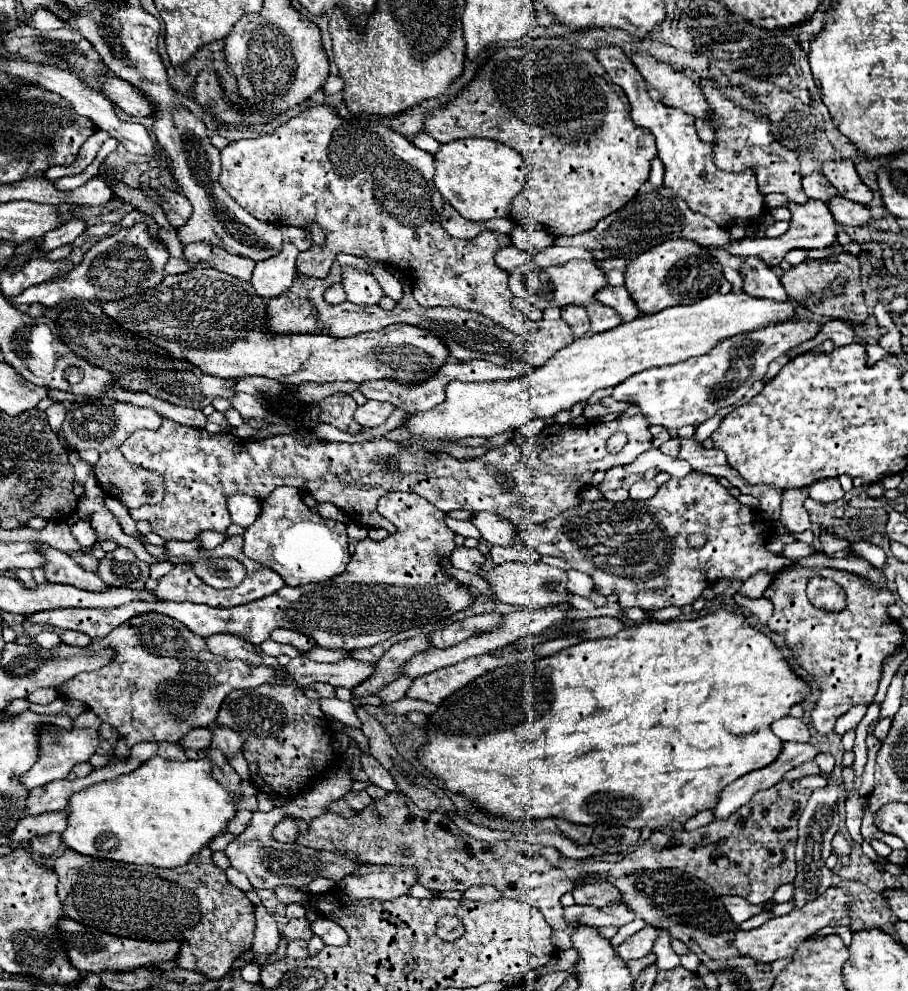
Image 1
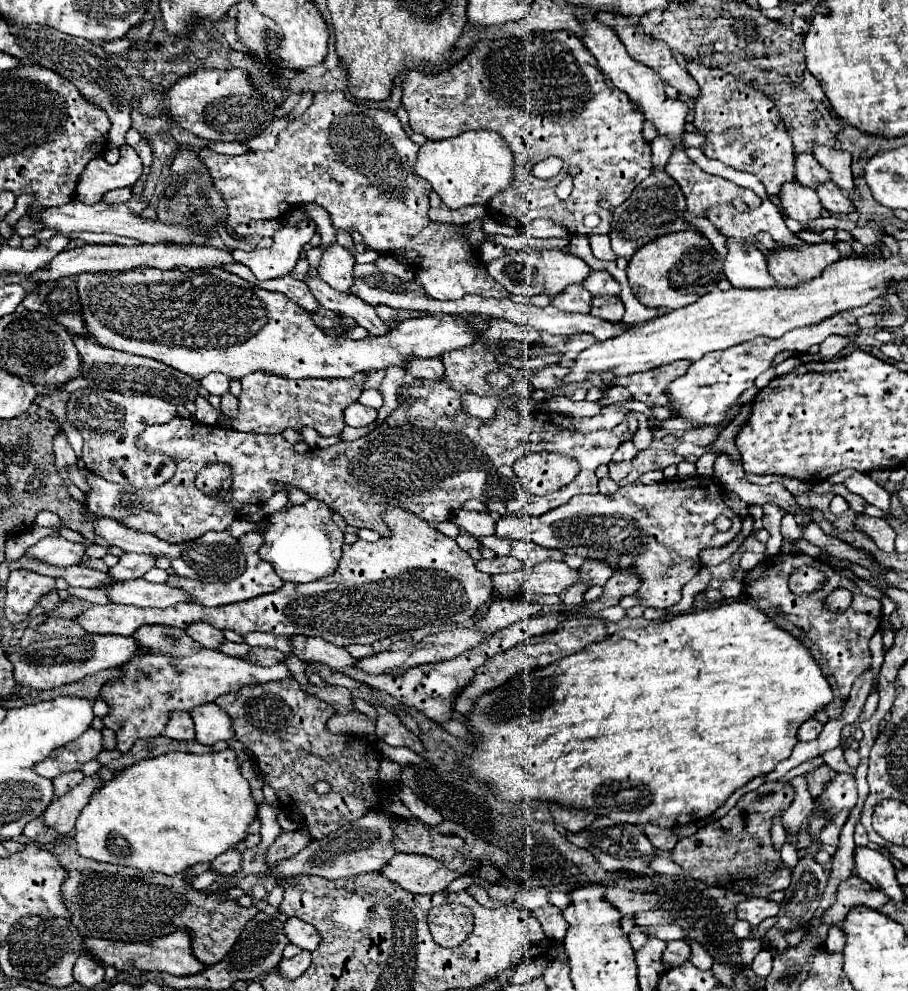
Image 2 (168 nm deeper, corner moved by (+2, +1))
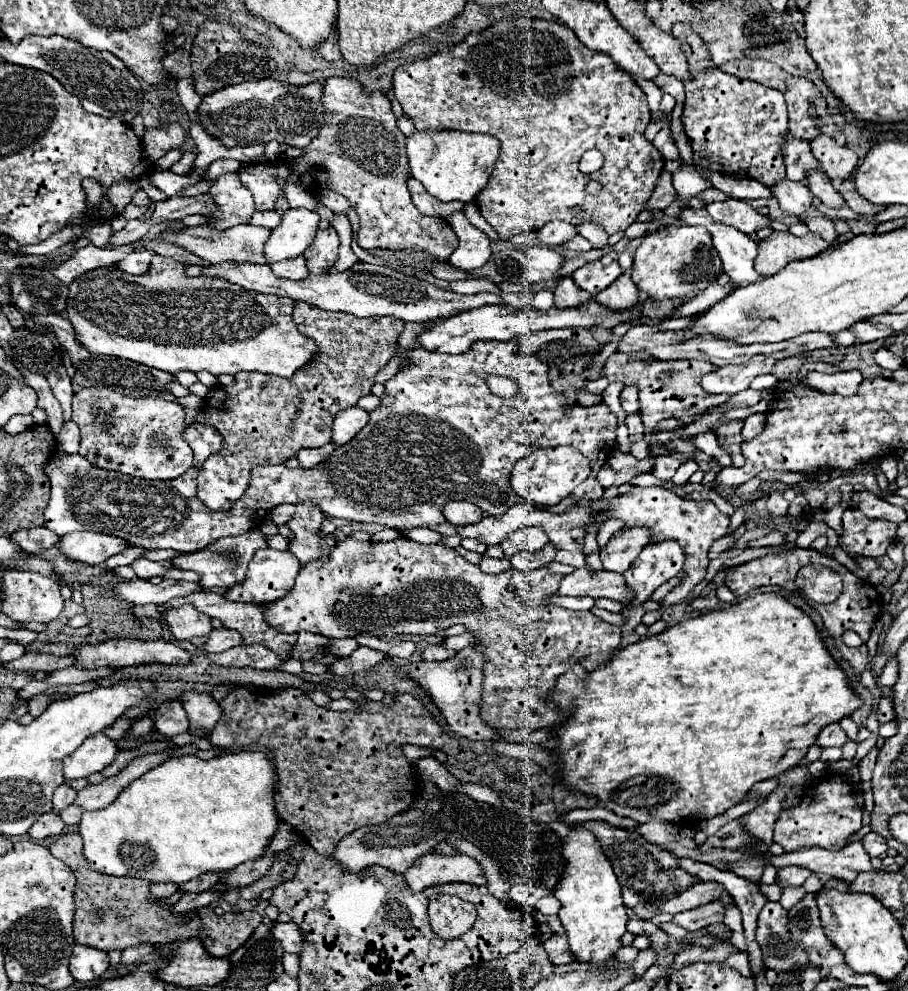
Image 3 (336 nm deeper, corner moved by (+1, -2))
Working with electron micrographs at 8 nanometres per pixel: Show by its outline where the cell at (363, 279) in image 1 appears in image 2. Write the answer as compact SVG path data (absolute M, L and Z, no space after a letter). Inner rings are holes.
M338 243L332 245L320 261L318 267L318 275L336 291L342 293L350 293L352 285L354 285L354 257L350 255L348 249L340 247Z

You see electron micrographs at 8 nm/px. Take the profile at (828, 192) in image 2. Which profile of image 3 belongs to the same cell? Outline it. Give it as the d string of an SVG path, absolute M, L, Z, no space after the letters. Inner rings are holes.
M809 170L807 172L807 186L809 190L827 206L831 208L837 208L837 206L843 206L845 200L843 196L833 188L829 176L823 172L823 170Z

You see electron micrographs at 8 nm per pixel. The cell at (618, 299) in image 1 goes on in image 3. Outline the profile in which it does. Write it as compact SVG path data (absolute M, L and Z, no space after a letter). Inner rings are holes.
M609 252L609 254L601 256L599 260L587 262L585 266L577 268L571 276L579 288L597 296L601 290L611 286L619 278L621 272L623 270L617 262L617 252Z

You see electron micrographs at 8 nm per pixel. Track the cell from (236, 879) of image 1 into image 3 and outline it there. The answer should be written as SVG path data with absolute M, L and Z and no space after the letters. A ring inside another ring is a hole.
M151 884L149 892L155 898L169 898L169 896L173 896L177 892L177 886L175 884Z

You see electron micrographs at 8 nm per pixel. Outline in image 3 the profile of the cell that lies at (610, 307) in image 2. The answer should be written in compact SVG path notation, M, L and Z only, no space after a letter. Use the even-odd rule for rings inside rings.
M625 270L609 288L599 292L595 298L601 304L607 304L607 308L631 308L631 304L637 304L639 288L631 280L631 270Z

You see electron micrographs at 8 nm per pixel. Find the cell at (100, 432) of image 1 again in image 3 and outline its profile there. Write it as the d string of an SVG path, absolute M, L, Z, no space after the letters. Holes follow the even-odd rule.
M83 388L73 396L71 420L81 430L79 454L91 464L147 480L173 480L193 464L193 450L183 438L185 410L161 398L131 398L109 388Z

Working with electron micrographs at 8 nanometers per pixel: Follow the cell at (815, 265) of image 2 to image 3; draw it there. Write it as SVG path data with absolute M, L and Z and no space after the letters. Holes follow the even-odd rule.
M771 232L759 242L755 270L761 276L773 276L789 262L815 256L827 248L829 244L819 234L807 234L803 238L797 238L789 232Z

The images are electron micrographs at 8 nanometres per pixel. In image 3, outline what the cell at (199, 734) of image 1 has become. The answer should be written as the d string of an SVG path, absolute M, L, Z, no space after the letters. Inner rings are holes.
M167 700L155 710L155 728L165 736L177 736L187 732L189 720L179 700Z

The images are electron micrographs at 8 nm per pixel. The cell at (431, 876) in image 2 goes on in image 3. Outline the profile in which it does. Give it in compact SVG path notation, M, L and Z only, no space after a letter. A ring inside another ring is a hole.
M427 854L415 860L415 864L405 872L405 880L413 892L421 892L431 884L445 882L467 882L485 886L487 878L477 860L467 854L443 856L443 854Z

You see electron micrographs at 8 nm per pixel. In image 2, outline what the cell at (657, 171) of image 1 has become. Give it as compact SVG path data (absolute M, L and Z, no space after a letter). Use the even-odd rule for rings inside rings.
M656 137L650 145L652 145L652 165L654 165L654 171L664 171L664 165L670 159L670 153L672 153L670 141L666 141L662 137Z

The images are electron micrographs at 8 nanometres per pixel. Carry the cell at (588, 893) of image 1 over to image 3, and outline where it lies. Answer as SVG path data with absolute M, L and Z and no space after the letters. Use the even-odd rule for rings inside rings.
M699 882L695 886L691 886L687 892L671 898L671 900L665 900L661 906L659 906L659 914L661 912L685 912L685 910L693 910L693 908L699 908L699 906L705 906L713 900L717 900L721 894L725 892L725 888L717 882Z

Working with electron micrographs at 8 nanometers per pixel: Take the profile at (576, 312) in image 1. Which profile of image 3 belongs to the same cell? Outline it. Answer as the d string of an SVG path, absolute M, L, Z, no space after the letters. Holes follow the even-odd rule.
M563 276L563 278L557 282L553 294L555 294L555 306L559 306L559 308L575 308L575 306L585 304L587 300L591 300L591 294L589 294L589 292L583 292L583 290L571 280L571 276Z

